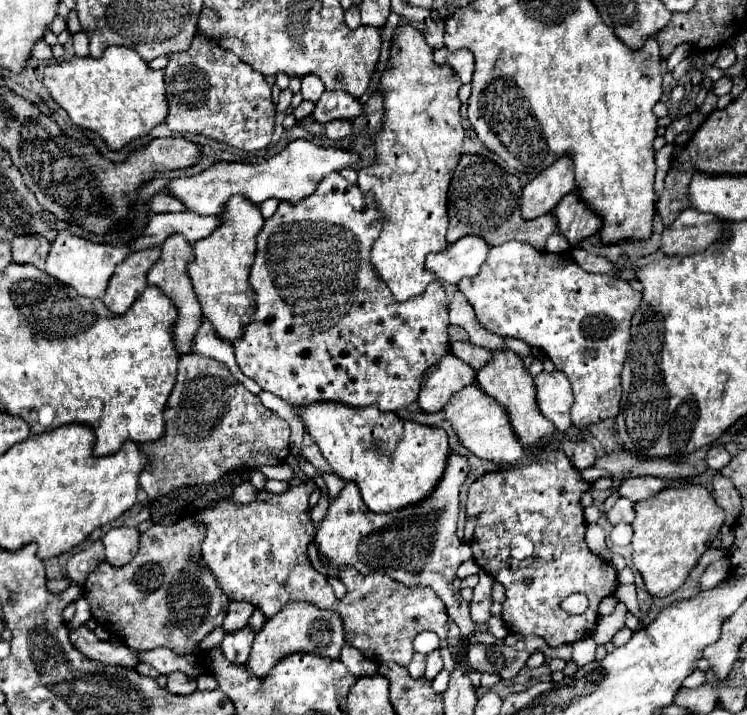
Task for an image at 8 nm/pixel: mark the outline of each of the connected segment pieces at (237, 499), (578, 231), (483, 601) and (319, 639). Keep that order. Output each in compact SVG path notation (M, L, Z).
M243 482L235 488L235 494L231 500L235 504L249 504L251 500L255 500L255 496L257 496L257 488L251 482Z
M573 190L557 204L555 212L559 222L559 234L569 240L571 246L577 246L583 238L599 232L603 220L593 212L581 198L579 192Z
M479 570L479 584L475 586L475 594L473 594L473 600L469 604L473 622L487 622L489 616L491 616L489 614L489 608L493 604L493 600L491 600L491 584L493 584L493 578L487 576L487 572Z
M291 602L281 608L271 620L263 624L263 628L255 634L255 642L251 648L251 656L247 660L247 668L263 678L273 668L273 664L293 652L309 652L323 658L339 658L341 646L343 646L343 620L339 620L337 612L315 608L315 604L303 604L303 602Z

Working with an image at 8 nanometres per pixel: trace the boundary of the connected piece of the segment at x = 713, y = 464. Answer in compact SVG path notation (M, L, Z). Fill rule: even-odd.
M711 446L707 450L707 466L711 470L721 470L729 460L731 460L731 456L723 446Z

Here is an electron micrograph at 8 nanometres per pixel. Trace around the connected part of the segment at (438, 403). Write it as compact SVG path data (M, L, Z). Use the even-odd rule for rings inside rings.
M453 354L443 356L439 364L427 370L417 404L423 412L439 412L447 406L453 394L475 382L475 370Z

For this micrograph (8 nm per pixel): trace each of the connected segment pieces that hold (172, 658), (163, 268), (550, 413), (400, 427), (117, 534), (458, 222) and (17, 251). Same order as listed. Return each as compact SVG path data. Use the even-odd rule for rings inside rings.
M155 648L149 652L141 652L139 656L143 656L143 664L153 666L163 676L167 676L171 672L183 672L187 676L197 676L201 672L197 668L197 658L193 654L179 656L179 654L171 652L169 648Z
M175 234L175 236L169 236L163 242L161 258L159 258L159 262L155 262L155 266L147 274L149 284L161 288L165 292L165 296L169 296L173 300L173 304L177 306L177 310L179 310L179 318L177 318L179 322L175 324L175 330L173 330L173 338L175 338L175 346L177 346L179 354L187 354L189 352L191 342L193 342L193 334L197 332L197 328L201 324L201 318L203 318L201 306L197 302L195 290L193 290L193 284L191 284L191 278L187 274L187 264L191 260L193 260L191 244L187 244L187 240L183 240L183 234Z
M541 372L535 376L535 388L537 388L537 402L541 414L551 420L557 430L565 430L571 426L569 410L571 410L571 384L563 372Z
M319 402L297 410L301 422L305 424L309 436L319 446L321 454L333 468L333 472L343 480L355 480L361 490L363 502L373 512L393 512L423 500L439 482L445 470L449 442L443 428L423 426L411 420L399 418L395 412L381 412L379 408L347 408L347 404Z
M121 526L121 528L111 528L103 536L103 546L105 546L105 558L113 566L123 566L127 564L135 552L139 550L139 530L131 526Z
M463 154L459 168L453 174L449 186L449 230L447 242L455 242L467 234L481 236L489 246L499 246L509 240L529 242L531 246L543 250L545 240L557 230L555 218L551 212L547 216L535 220L523 220L519 206L521 206L521 190L523 182L515 174L505 172L499 164L495 164L485 156L477 154Z
M15 236L13 244L13 262L29 262L39 270L45 268L45 258L49 254L51 242L43 236Z

